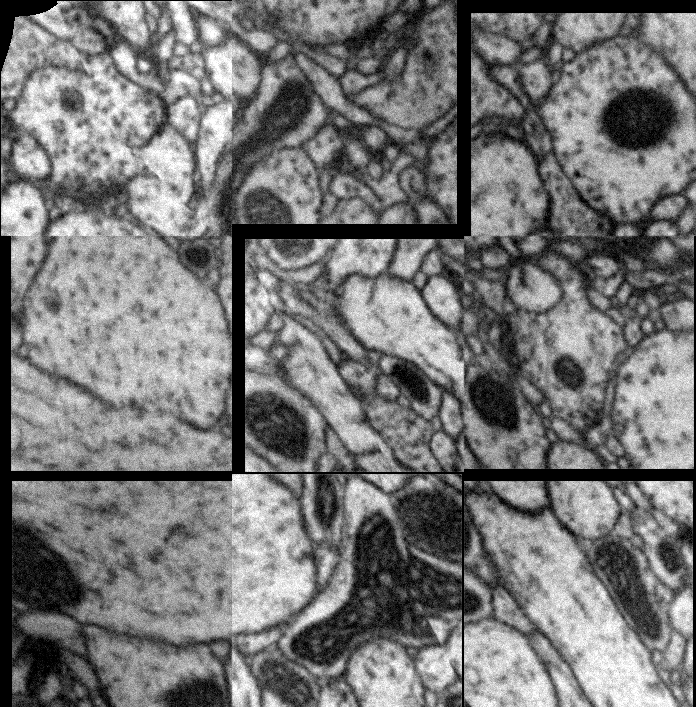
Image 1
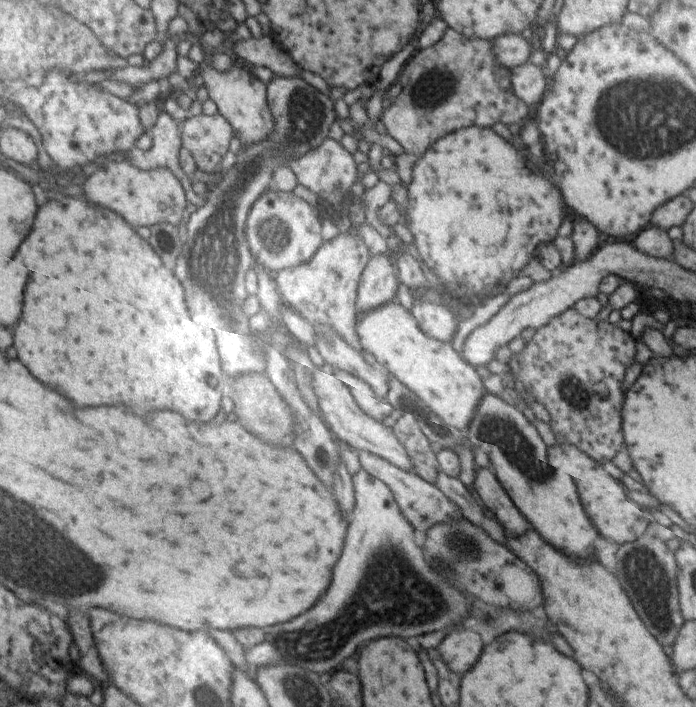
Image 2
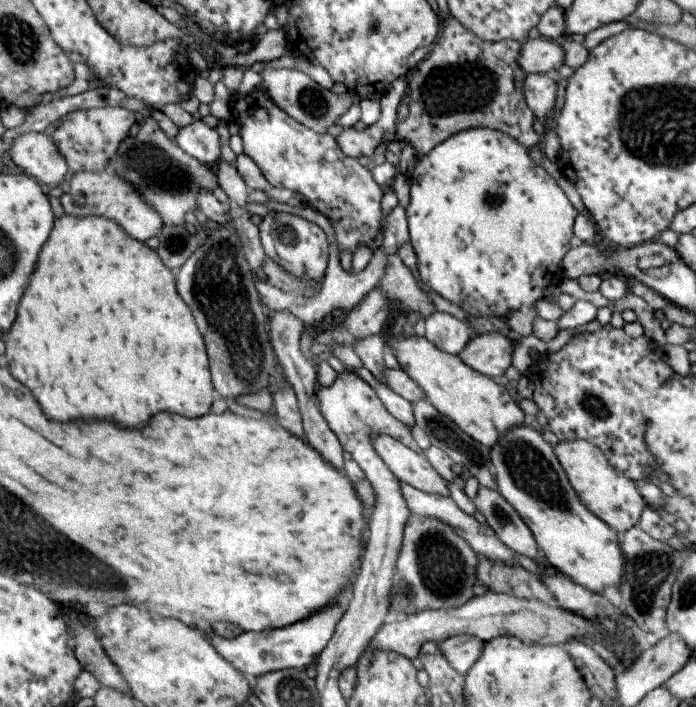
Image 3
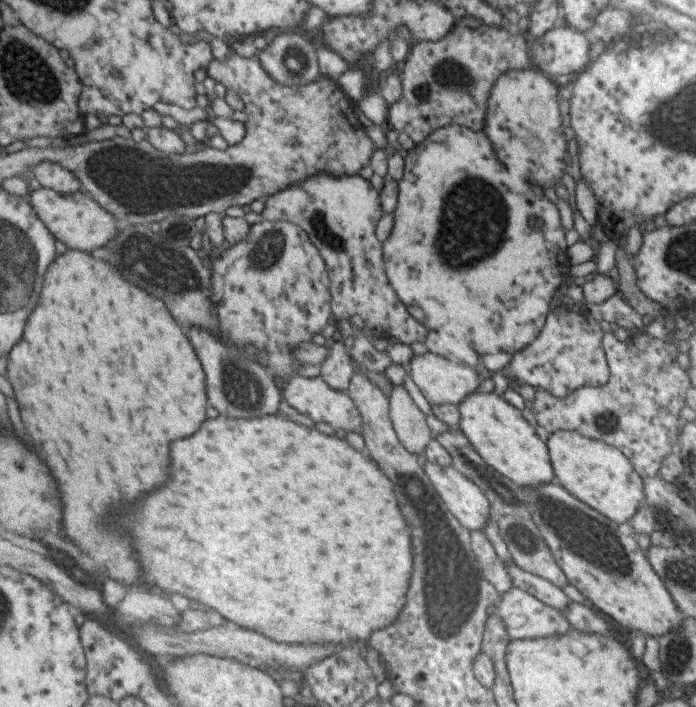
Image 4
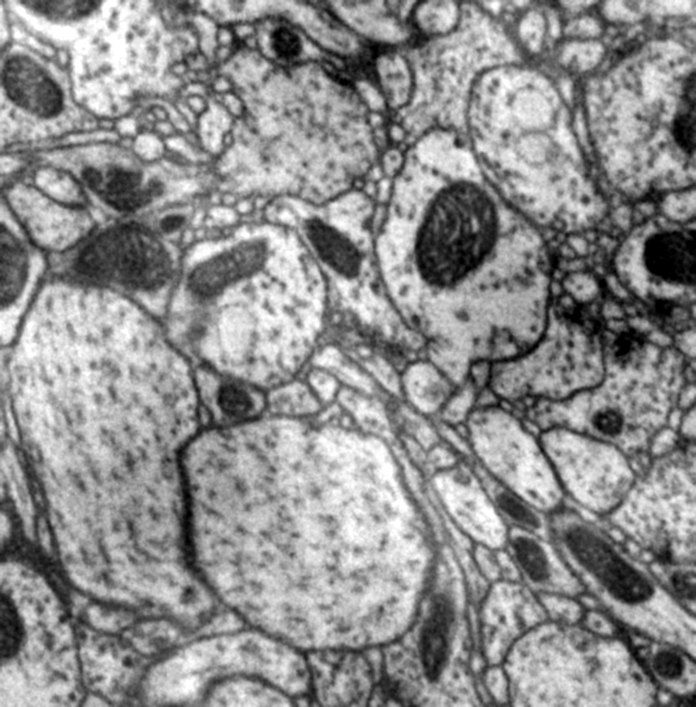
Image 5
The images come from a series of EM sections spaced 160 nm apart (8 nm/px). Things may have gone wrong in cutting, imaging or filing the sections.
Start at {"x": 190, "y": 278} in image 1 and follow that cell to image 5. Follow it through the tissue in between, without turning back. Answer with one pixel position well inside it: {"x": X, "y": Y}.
{"x": 102, "y": 403}

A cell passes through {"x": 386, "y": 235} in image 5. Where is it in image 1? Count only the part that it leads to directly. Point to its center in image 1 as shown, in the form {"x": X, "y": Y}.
{"x": 491, "y": 196}

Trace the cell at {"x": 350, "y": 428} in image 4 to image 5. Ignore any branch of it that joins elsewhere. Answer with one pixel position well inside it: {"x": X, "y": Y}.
{"x": 295, "y": 399}

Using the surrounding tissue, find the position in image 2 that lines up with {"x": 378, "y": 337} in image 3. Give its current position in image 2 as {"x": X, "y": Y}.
{"x": 367, "y": 332}

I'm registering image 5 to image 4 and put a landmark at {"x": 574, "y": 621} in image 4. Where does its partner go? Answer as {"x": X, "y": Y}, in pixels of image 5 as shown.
{"x": 574, "y": 621}

